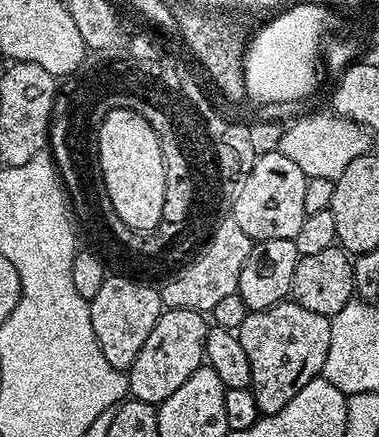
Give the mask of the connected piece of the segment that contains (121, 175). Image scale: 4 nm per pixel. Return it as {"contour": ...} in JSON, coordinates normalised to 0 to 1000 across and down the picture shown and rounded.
{"contour":[[[296,247],[259,291],[264,403],[280,458],[332,517],[364,529],[406,526],[427,506],[427,453],[438,428],[422,380],[420,339],[396,279],[348,249]]]}

